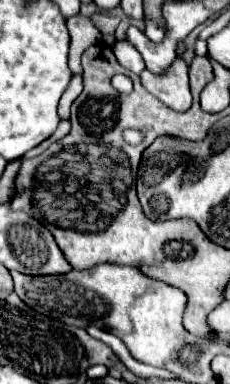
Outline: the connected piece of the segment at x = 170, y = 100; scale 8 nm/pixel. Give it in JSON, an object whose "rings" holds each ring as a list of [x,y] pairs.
{"rings":[[[176,56],[175,65],[169,67],[165,77],[153,77],[153,73],[143,71],[139,79],[148,92],[171,109],[185,112],[191,107],[188,66],[182,57]]]}

